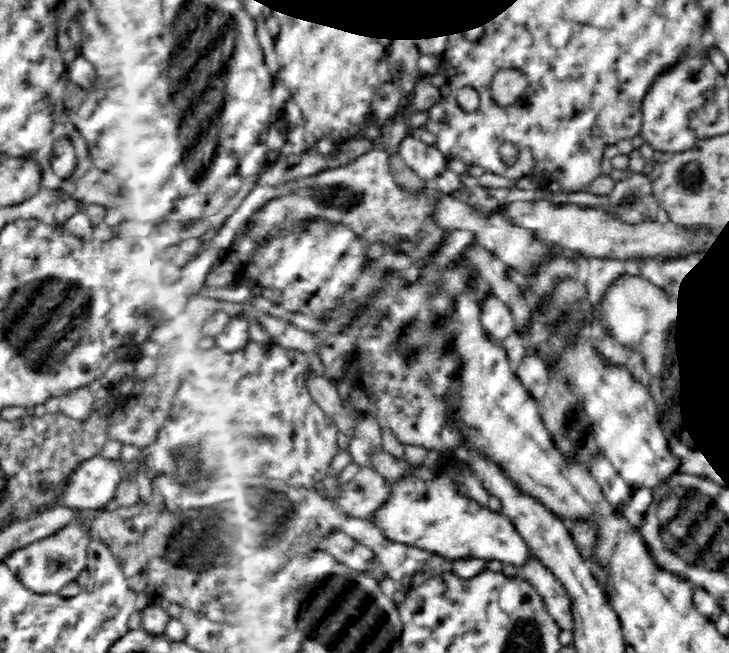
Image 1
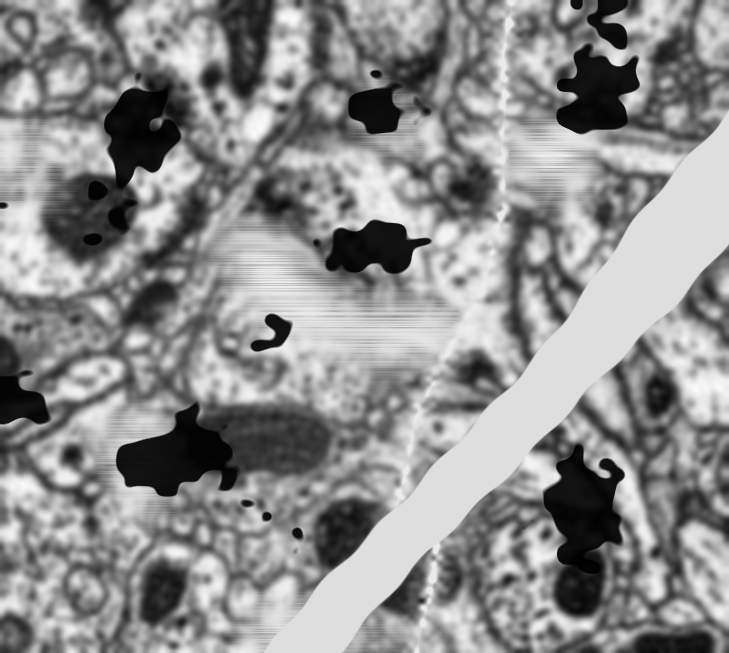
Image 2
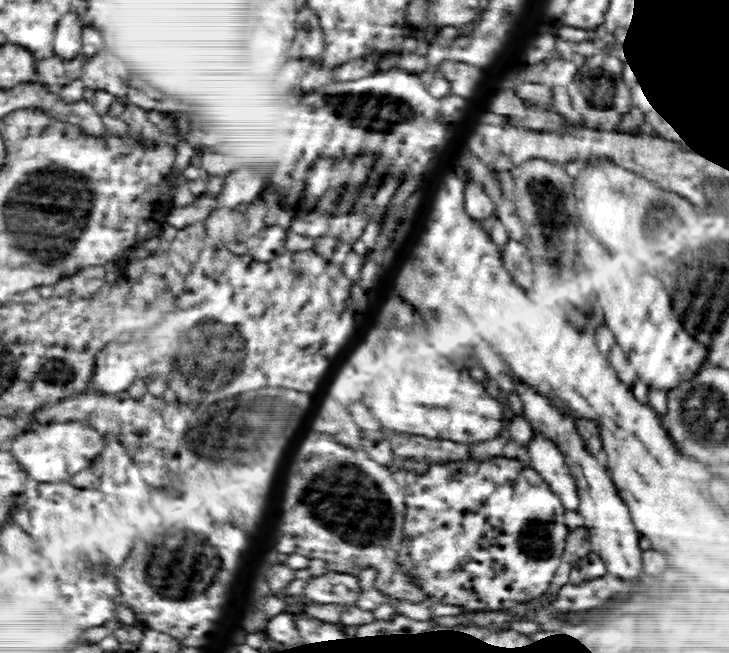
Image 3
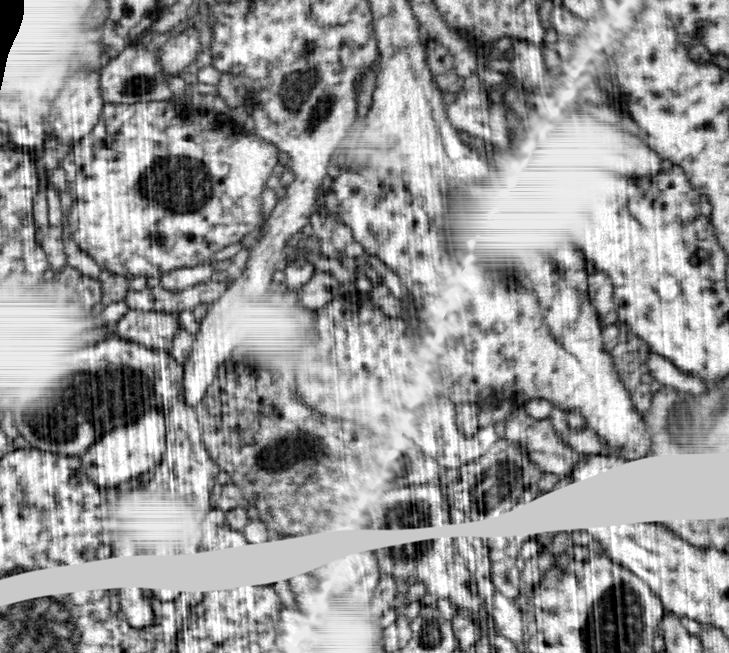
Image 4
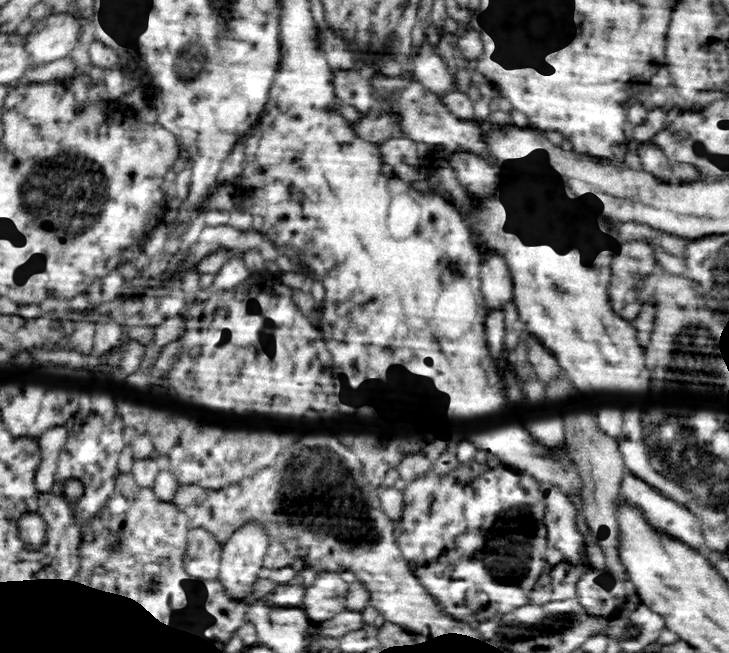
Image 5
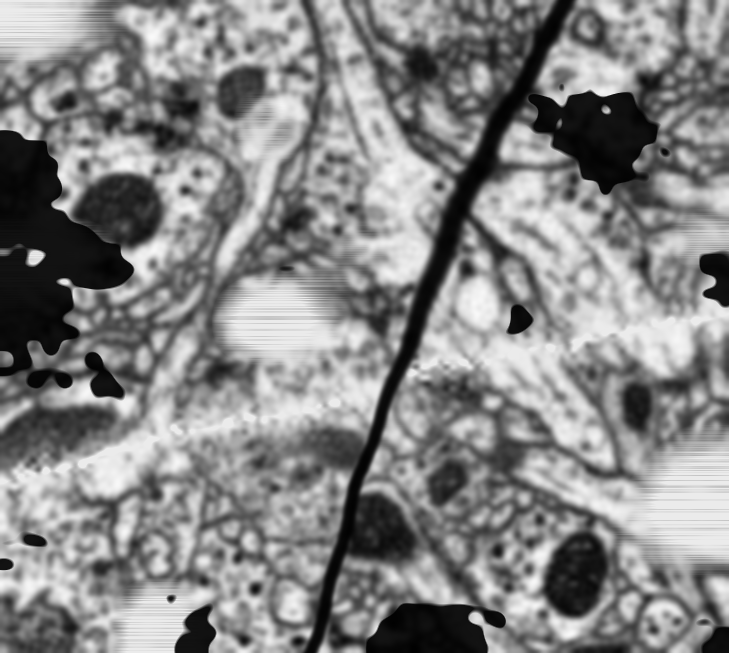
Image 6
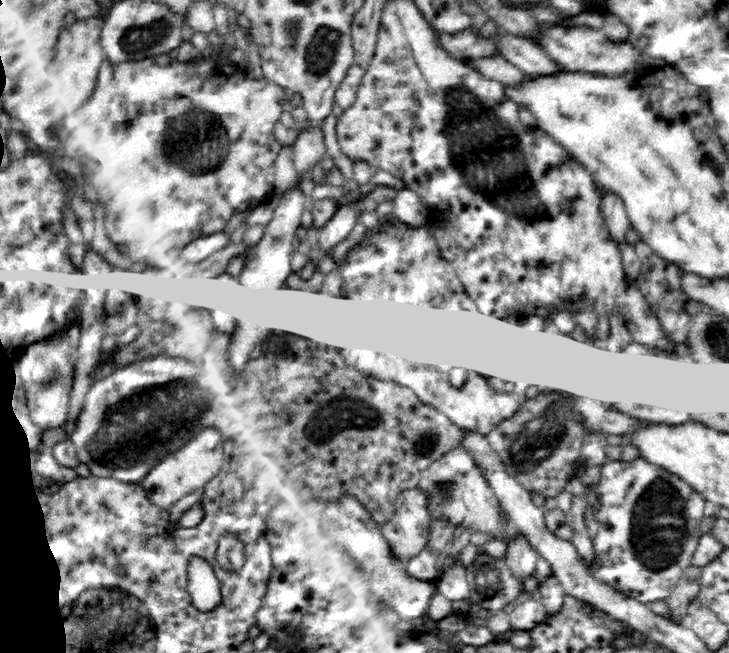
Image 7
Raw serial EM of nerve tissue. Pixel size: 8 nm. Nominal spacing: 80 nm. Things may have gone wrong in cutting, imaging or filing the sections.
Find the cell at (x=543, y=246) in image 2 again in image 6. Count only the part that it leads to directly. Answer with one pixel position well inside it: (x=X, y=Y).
(x=517, y=280)

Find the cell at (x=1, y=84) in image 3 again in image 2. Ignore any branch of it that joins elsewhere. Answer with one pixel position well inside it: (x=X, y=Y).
(x=68, y=74)

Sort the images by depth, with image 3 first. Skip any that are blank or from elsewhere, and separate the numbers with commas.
3, 1, 2, 5, 6, 4, 7

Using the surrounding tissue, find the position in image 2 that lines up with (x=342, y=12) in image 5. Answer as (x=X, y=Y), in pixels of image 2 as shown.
(x=372, y=29)

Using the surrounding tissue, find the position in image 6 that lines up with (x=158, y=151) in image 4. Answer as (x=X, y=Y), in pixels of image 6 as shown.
(x=102, y=171)

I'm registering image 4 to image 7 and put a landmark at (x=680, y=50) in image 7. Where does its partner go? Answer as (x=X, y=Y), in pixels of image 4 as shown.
(x=686, y=159)

